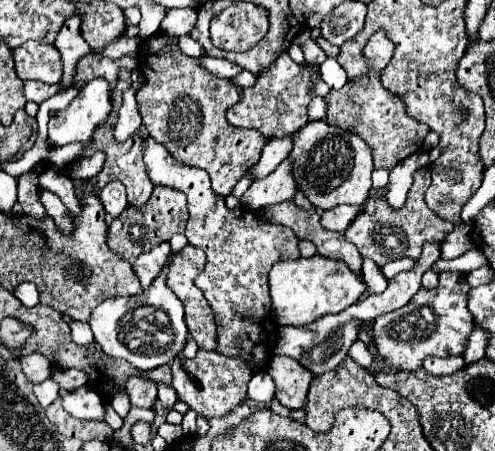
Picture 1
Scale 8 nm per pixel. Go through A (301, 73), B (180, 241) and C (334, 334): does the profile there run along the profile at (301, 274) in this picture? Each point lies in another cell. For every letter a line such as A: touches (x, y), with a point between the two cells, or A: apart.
A: apart
B: apart
C: touches (322, 315)

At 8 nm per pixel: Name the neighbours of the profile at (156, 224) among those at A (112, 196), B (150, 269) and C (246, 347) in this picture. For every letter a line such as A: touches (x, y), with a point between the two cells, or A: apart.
A: touches (119, 214)
B: touches (149, 250)
C: touches (185, 201)

